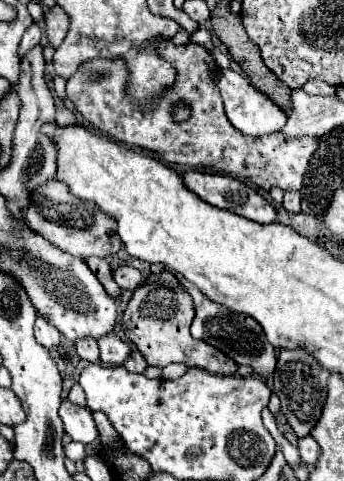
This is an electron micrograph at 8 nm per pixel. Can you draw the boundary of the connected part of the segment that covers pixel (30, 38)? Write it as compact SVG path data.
M33 24L33 26L23 34L23 40L21 40L21 44L19 44L19 58L21 58L23 54L27 54L27 50L35 48L35 46L39 44L39 40L41 40L41 30Z

